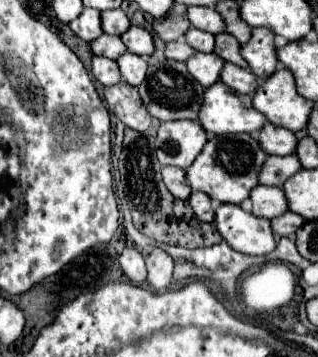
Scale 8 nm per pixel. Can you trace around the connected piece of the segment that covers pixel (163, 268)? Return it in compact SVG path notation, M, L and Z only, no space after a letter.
M155 248L153 252L147 254L147 272L149 272L147 282L155 290L165 290L173 276L173 258L165 250Z

